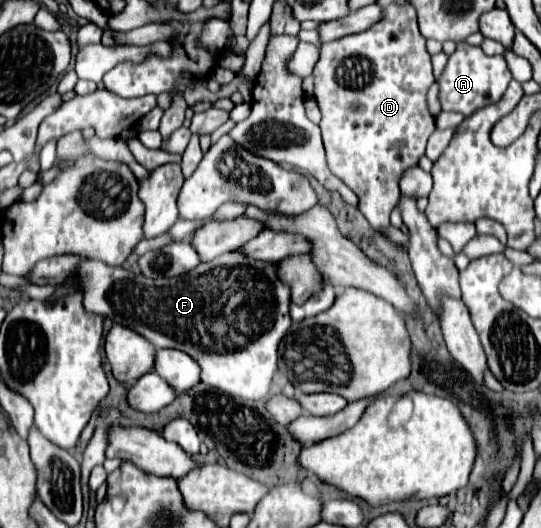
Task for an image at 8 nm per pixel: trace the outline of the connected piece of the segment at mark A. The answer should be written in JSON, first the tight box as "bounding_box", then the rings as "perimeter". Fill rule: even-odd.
{"bounding_box":[437,41,511,117],"perimeter":[[[465,41],[457,43],[457,49],[453,55],[449,55],[449,61],[437,79],[439,83],[439,101],[445,111],[457,111],[465,117],[469,117],[473,111],[487,107],[491,103],[497,103],[501,95],[505,93],[505,87],[511,81],[511,71],[505,63],[503,55],[489,57],[481,51],[481,47],[473,47]]]}

